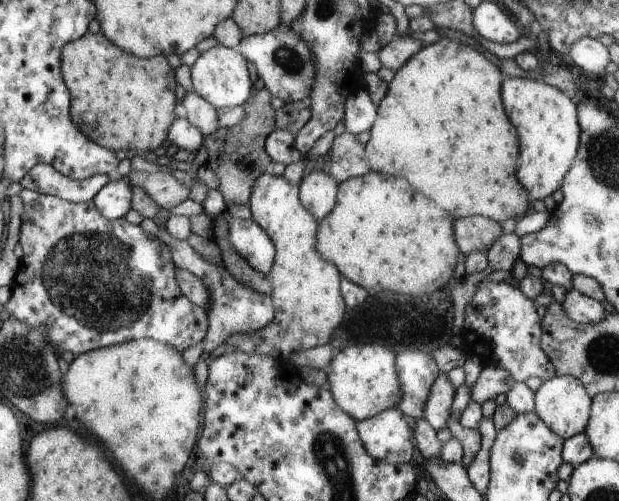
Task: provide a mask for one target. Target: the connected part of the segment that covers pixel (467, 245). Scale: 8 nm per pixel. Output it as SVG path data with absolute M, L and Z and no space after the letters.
M484 217L458 219L454 225L456 226L456 241L465 256L474 250L487 252L503 234L498 222L484 219Z

